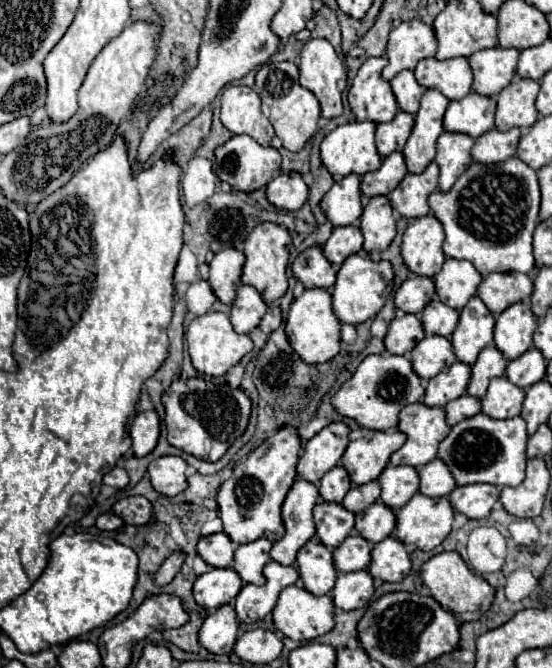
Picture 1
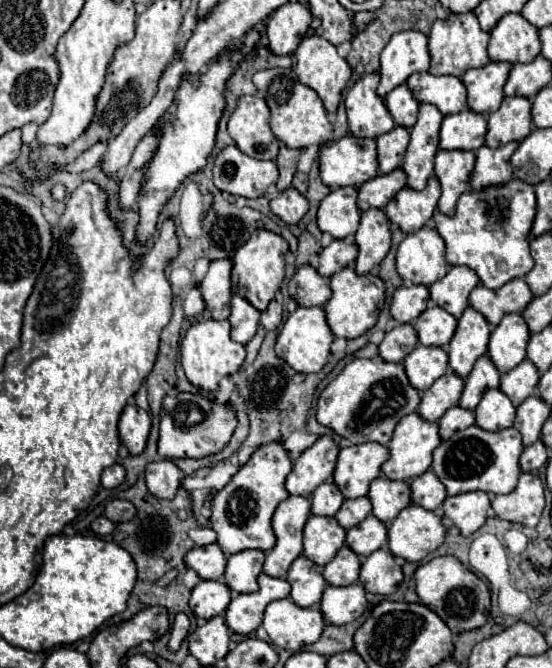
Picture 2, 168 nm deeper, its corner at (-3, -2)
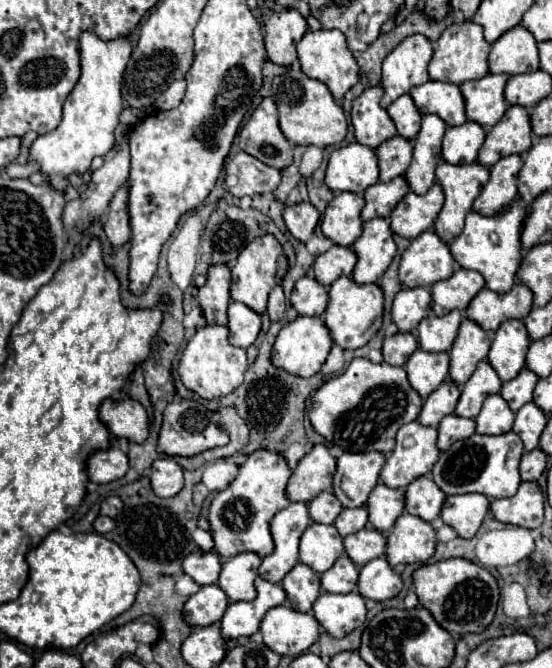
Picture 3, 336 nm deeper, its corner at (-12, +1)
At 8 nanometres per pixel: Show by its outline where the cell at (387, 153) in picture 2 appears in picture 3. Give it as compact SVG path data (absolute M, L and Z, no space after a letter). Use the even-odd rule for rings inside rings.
M394 136L376 148L376 158L380 182L390 182L396 176L404 176L412 160L412 142L402 136Z

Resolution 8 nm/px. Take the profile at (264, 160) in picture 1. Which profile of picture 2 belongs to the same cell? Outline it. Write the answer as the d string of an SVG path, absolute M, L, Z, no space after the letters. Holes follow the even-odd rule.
M227 145L217 157L213 165L213 181L221 191L229 191L231 195L263 197L269 185L275 185L279 179L279 167L275 161L259 161L255 157L247 157L237 145Z

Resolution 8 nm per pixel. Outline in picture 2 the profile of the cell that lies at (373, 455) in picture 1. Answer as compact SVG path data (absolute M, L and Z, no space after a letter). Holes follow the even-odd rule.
M363 443L341 449L333 475L339 491L349 499L367 495L371 481L381 475L381 465L387 457L389 449L379 443Z

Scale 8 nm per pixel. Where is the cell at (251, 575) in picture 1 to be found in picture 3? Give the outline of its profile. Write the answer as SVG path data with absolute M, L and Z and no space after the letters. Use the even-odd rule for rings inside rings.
M242 552L224 560L218 586L230 602L250 602L256 598L254 580L258 578L260 562L260 556L252 552Z

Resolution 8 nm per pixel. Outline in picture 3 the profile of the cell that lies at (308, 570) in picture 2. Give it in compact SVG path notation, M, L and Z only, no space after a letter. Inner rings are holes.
M298 562L282 580L282 588L298 612L310 612L320 594L320 574Z

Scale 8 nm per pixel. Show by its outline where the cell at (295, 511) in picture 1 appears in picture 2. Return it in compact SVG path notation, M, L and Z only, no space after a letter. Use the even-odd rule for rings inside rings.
M291 495L285 499L273 515L273 531L277 543L267 551L263 571L271 577L285 577L291 563L303 553L303 525L311 513L311 503L307 497Z

